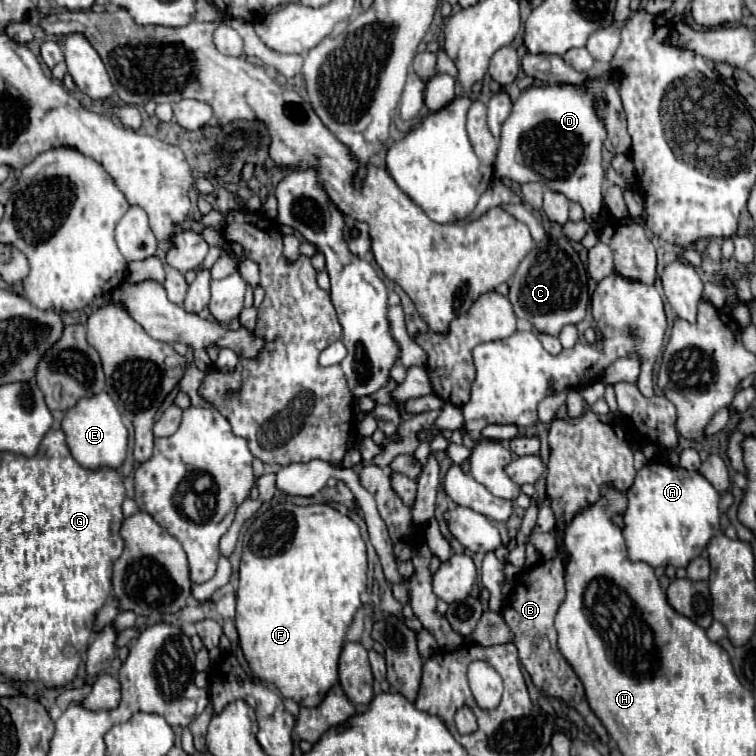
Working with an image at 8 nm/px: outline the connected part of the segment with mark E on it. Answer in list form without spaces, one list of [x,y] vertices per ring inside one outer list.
[[[99,393],[91,399],[81,399],[65,413],[61,429],[67,437],[67,447],[73,459],[85,469],[117,469],[127,455],[127,429],[121,421],[121,413],[107,393]]]

